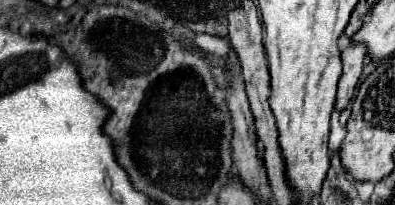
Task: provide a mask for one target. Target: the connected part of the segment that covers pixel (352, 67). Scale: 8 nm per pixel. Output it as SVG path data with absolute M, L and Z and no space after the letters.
M349 44L341 52L341 62L343 62L343 74L339 78L339 88L337 88L337 100L335 100L335 110L343 112L345 106L351 102L351 96L355 92L355 86L359 82L361 70L363 70L363 60L367 58L365 46L359 44Z

